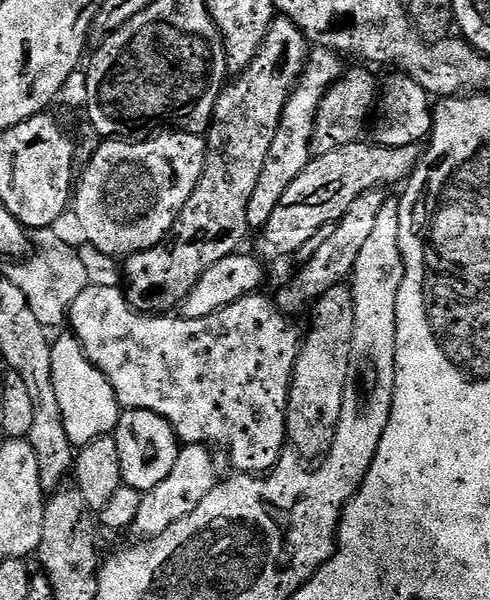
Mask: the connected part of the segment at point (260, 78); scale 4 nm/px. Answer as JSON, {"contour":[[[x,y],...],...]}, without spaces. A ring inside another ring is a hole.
{"contour":[[[272,20],[253,62],[217,98],[215,116],[205,133],[207,165],[178,222],[157,246],[126,257],[122,265],[125,295],[132,308],[148,314],[167,314],[178,309],[213,262],[221,262],[221,258],[236,255],[242,249],[239,247],[249,235],[249,198],[253,198],[257,178],[265,170],[287,100],[308,59],[307,35],[291,20]]]}

